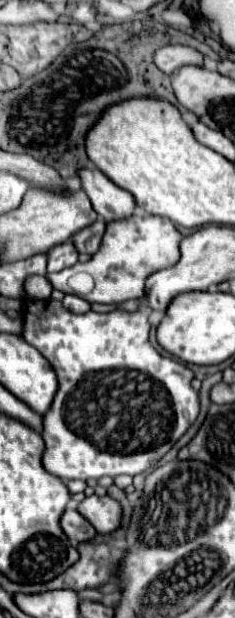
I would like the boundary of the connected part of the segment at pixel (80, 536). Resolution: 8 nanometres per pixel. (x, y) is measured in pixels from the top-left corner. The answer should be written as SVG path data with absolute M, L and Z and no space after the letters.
M65 508L65 514L61 514L61 530L73 540L73 542L89 542L97 532L95 528L73 508Z

